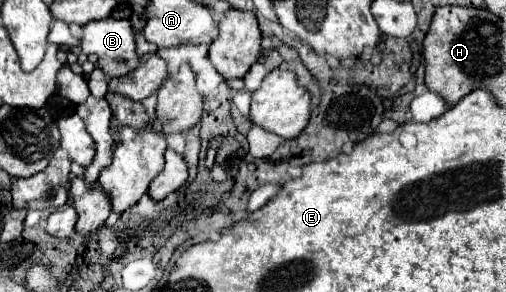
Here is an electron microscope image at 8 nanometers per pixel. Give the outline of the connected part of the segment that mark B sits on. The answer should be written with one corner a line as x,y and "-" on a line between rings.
103,18
87,22
83,26
81,52
85,56
97,56
97,66
111,78
125,76
139,66
129,20

